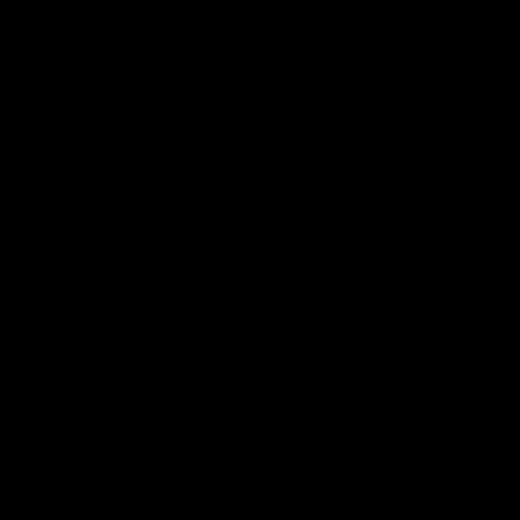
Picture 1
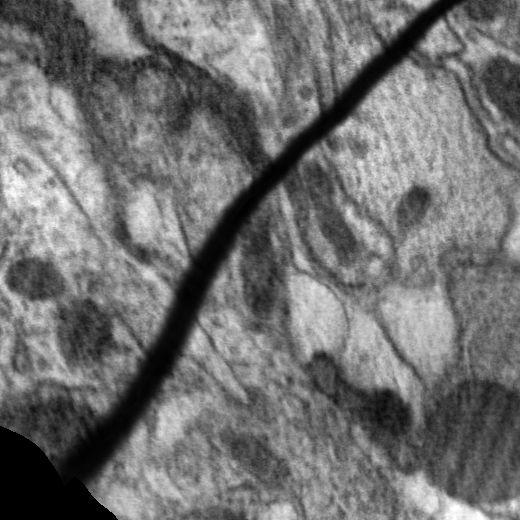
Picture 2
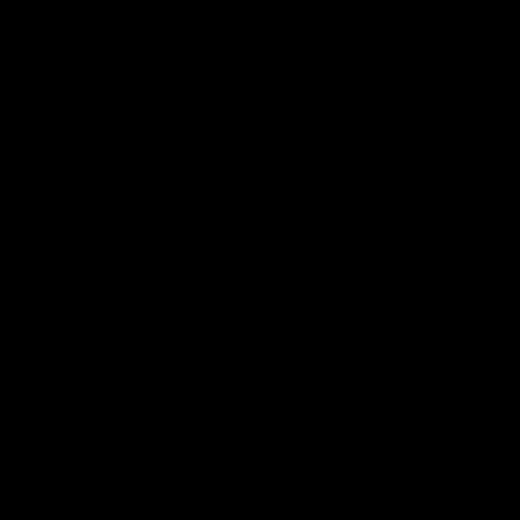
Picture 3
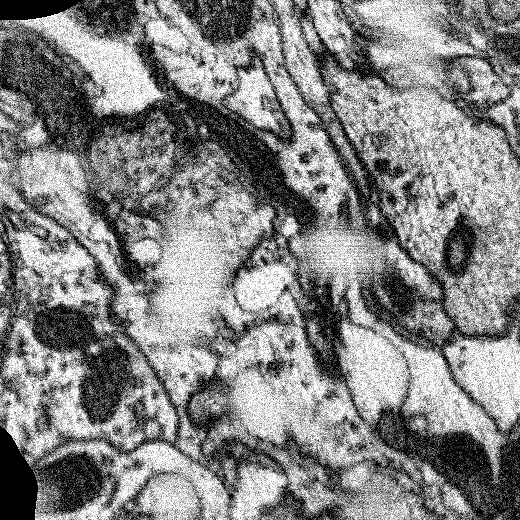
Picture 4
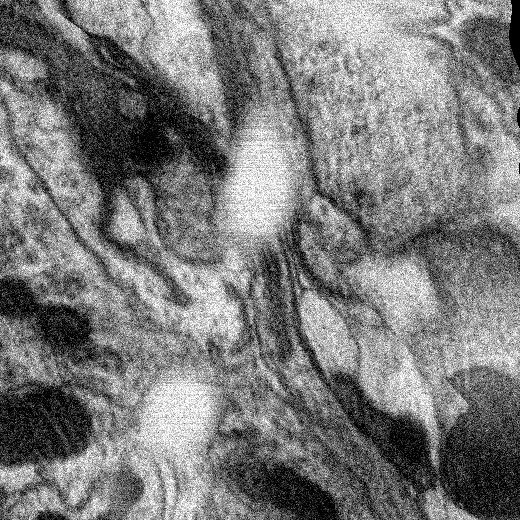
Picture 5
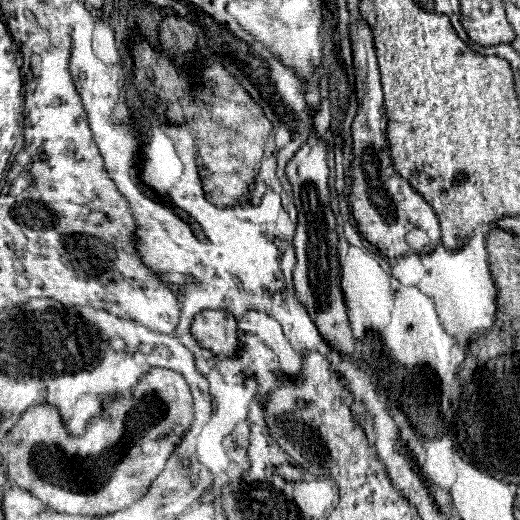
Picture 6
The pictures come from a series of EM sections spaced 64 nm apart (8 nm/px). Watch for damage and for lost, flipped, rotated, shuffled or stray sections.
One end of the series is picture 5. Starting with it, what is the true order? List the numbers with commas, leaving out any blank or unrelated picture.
5, 6, 2, 4

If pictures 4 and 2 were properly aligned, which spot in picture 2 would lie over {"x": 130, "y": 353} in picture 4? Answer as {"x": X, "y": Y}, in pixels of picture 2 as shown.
{"x": 107, "y": 316}

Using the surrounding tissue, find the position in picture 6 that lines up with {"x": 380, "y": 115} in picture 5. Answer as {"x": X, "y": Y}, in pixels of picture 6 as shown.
{"x": 449, "y": 119}

